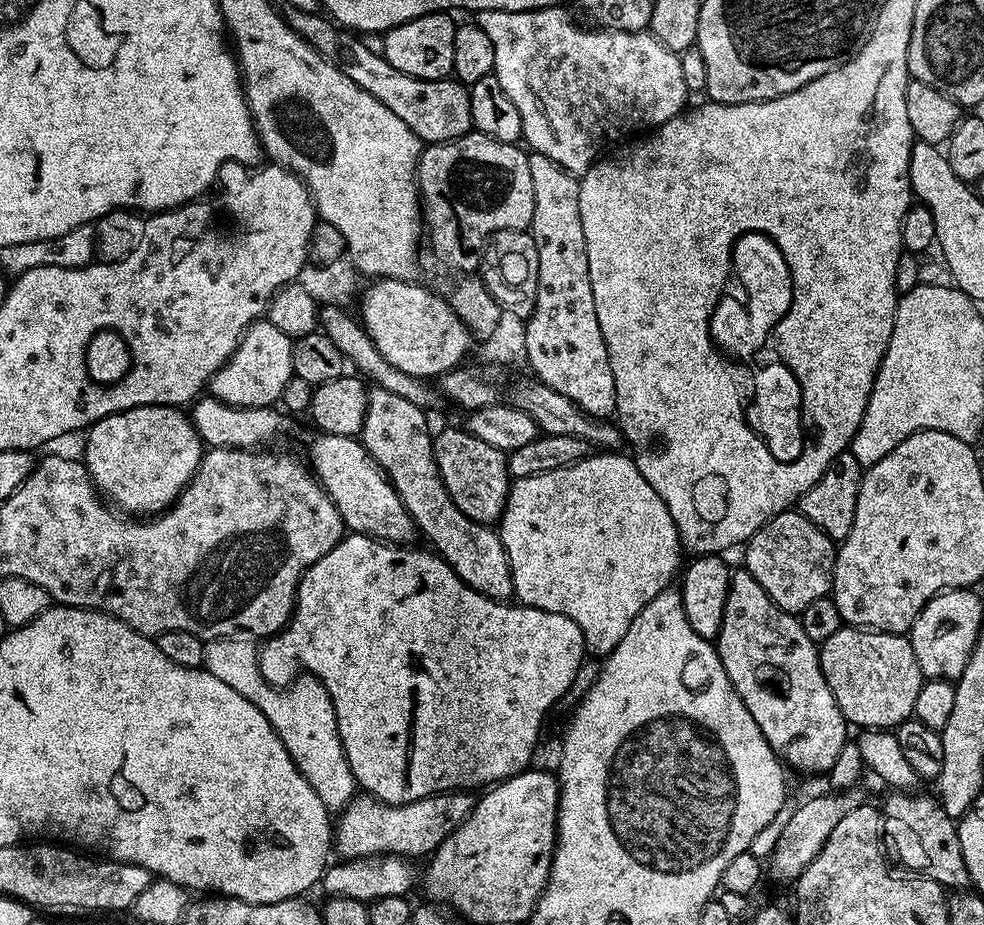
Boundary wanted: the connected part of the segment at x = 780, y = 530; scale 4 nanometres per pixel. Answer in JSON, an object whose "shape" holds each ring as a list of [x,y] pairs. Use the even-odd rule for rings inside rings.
{"shape":[[[799,510],[780,512],[746,541],[743,567],[783,612],[798,614],[810,602],[829,595],[834,541]]]}

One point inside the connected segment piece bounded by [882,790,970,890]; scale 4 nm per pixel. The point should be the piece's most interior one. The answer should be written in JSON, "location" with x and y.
{"location":[929,829]}

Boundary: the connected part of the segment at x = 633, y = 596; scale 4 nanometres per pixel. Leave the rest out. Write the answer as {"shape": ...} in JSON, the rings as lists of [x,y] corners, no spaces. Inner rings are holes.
{"shape":[[[589,454],[578,463],[565,468],[546,470],[542,474],[513,479],[508,490],[508,501],[498,521],[498,535],[504,544],[510,562],[512,591],[515,599],[527,607],[562,614],[566,618],[570,618],[570,622],[574,622],[578,626],[578,630],[582,630],[585,649],[591,655],[593,652],[594,655],[600,656],[599,658],[604,658],[616,649],[618,642],[626,634],[626,630],[630,630],[632,619],[659,592],[664,591],[673,583],[672,575],[675,574],[676,567],[678,567],[677,572],[681,567],[680,552],[682,553],[682,545],[680,543],[680,532],[674,526],[674,518],[670,514],[666,502],[662,502],[662,498],[658,498],[654,486],[650,486],[650,482],[646,482],[646,478],[642,478],[640,467],[637,466],[635,459],[628,457],[627,460],[624,456],[612,456],[616,454],[600,455],[604,456]]]}

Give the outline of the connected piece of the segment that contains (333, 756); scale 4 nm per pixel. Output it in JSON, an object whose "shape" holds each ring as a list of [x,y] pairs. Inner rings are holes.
{"shape":[[[235,636],[209,641],[204,649],[205,669],[262,710],[278,738],[282,738],[282,746],[286,746],[294,766],[298,766],[329,813],[343,812],[358,785],[340,741],[334,702],[326,686],[311,674],[301,674],[287,686],[270,684],[261,674],[257,645],[246,640],[249,639]]]}

